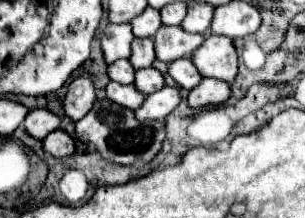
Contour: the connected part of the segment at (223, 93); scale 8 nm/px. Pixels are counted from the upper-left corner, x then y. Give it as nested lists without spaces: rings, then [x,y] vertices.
[[[202,79],[188,95],[190,107],[218,107],[230,99],[230,83],[222,79]]]

